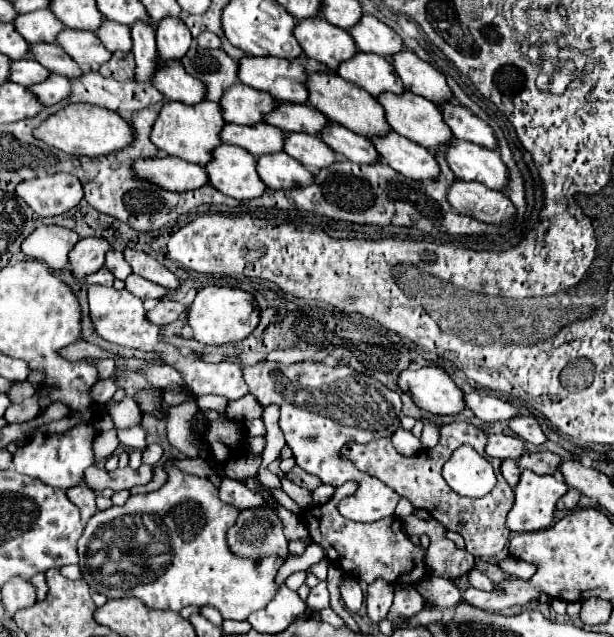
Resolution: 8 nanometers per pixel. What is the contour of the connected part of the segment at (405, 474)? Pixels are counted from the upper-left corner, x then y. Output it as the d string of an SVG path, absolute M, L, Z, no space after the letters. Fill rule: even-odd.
M449 423L449 425L441 427L441 439L433 449L421 451L413 457L399 455L395 451L395 447L391 445L391 439L377 439L377 441L365 443L365 445L349 443L349 445L345 445L345 449L341 449L341 457L345 457L347 461L353 461L353 465L357 469L361 469L361 471L365 471L373 477L379 477L385 485L395 489L401 497L409 499L415 509L425 509L433 519L443 523L449 531L455 531L455 533L463 535L465 547L471 555L475 555L475 557L493 557L493 555L503 551L505 543L511 537L511 533L505 529L505 515L513 507L513 489L505 483L505 479L499 473L501 461L497 458L490 458L491 465L495 469L495 475L497 475L495 489L491 493L487 493L485 497L481 497L481 499L471 499L471 497L457 495L447 485L447 481L443 479L441 469L443 469L443 465L451 457L453 451L463 443L475 445L479 454L486 455L487 437L481 429L477 429L475 425L469 425L469 423Z

